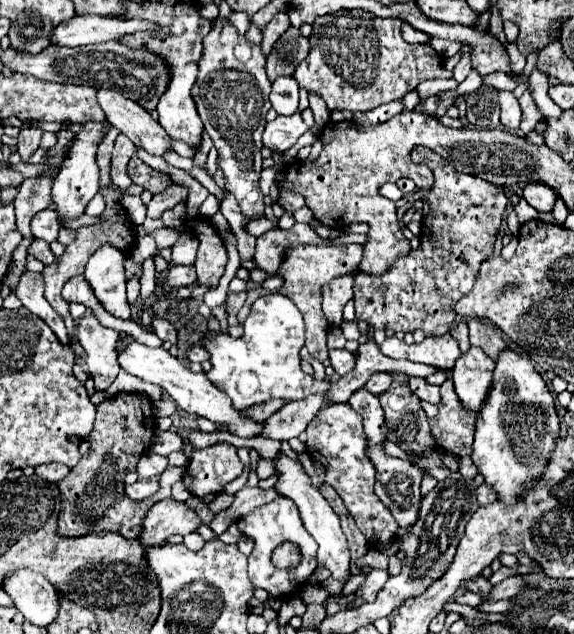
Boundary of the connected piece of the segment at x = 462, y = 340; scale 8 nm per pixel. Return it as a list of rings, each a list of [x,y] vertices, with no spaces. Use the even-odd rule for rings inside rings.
[[[460,320],[458,324],[454,324],[452,330],[450,330],[450,334],[452,334],[452,338],[458,342],[460,350],[462,350],[462,352],[468,352],[470,342],[468,342],[468,326],[466,326],[466,322]]]

